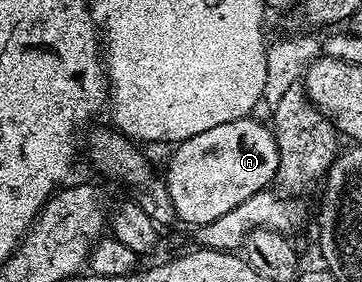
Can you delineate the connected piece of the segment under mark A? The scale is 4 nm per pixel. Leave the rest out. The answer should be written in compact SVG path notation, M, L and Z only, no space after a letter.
M247 116L240 120L232 120L228 124L216 124L216 128L208 128L208 132L200 132L196 136L192 136L188 140L177 143L173 147L174 155L170 158L170 167L166 170L164 175L164 181L166 184L166 191L168 196L172 198L172 204L176 212L178 213L178 222L184 224L187 222L190 228L208 224L212 220L216 220L218 216L224 215L226 212L232 211L232 208L236 208L237 205L243 204L244 201L248 200L250 196L261 192L261 190L267 189L275 181L278 172L278 149L276 148L276 140L274 139L273 129L269 125L266 126L262 122L257 122L257 117Z

